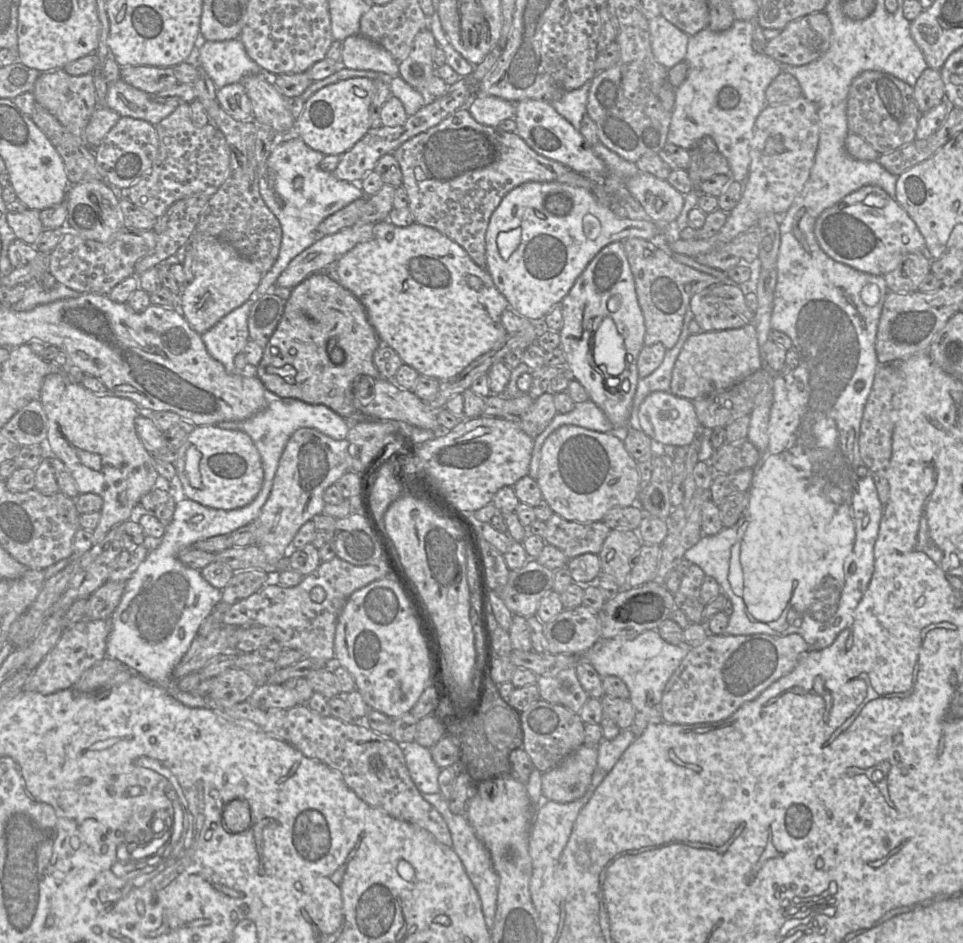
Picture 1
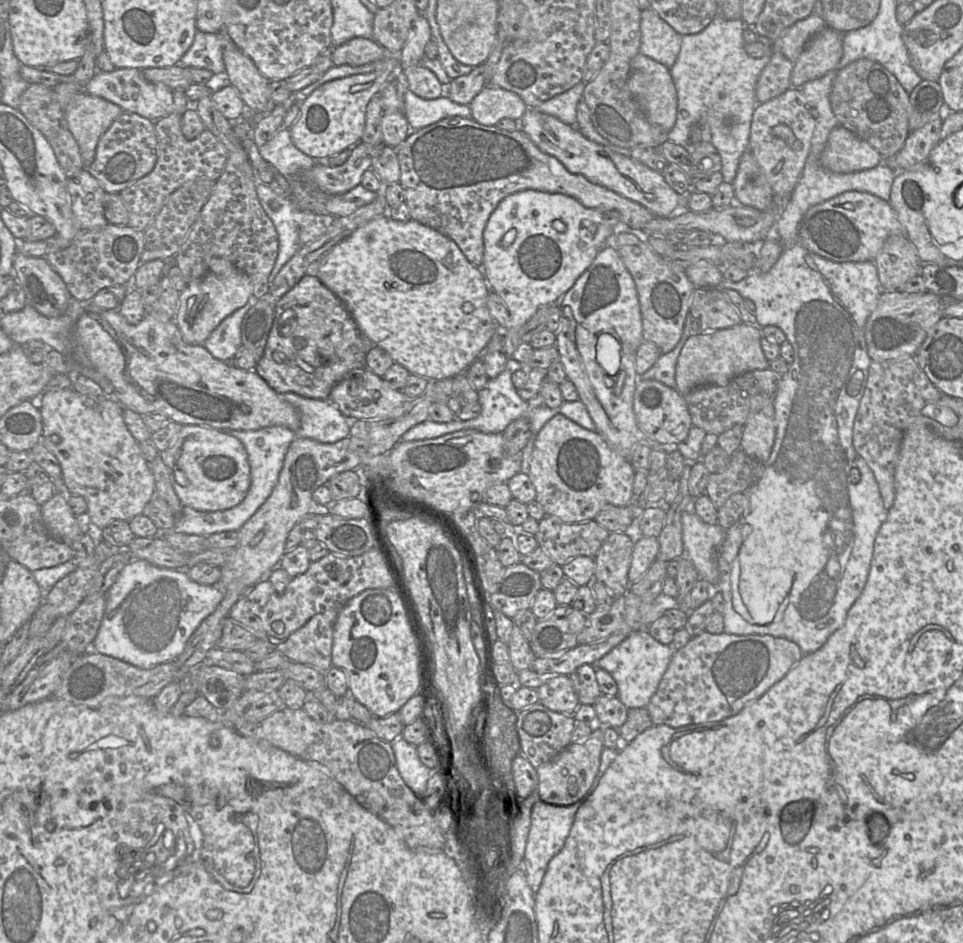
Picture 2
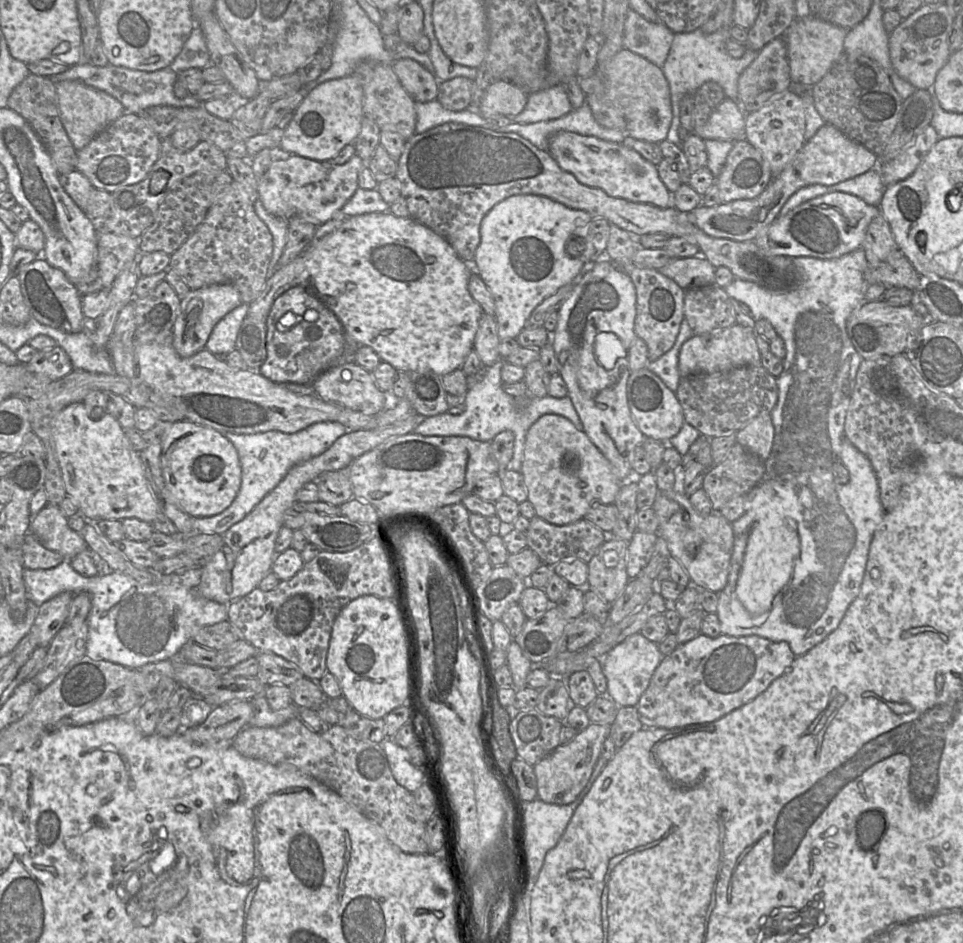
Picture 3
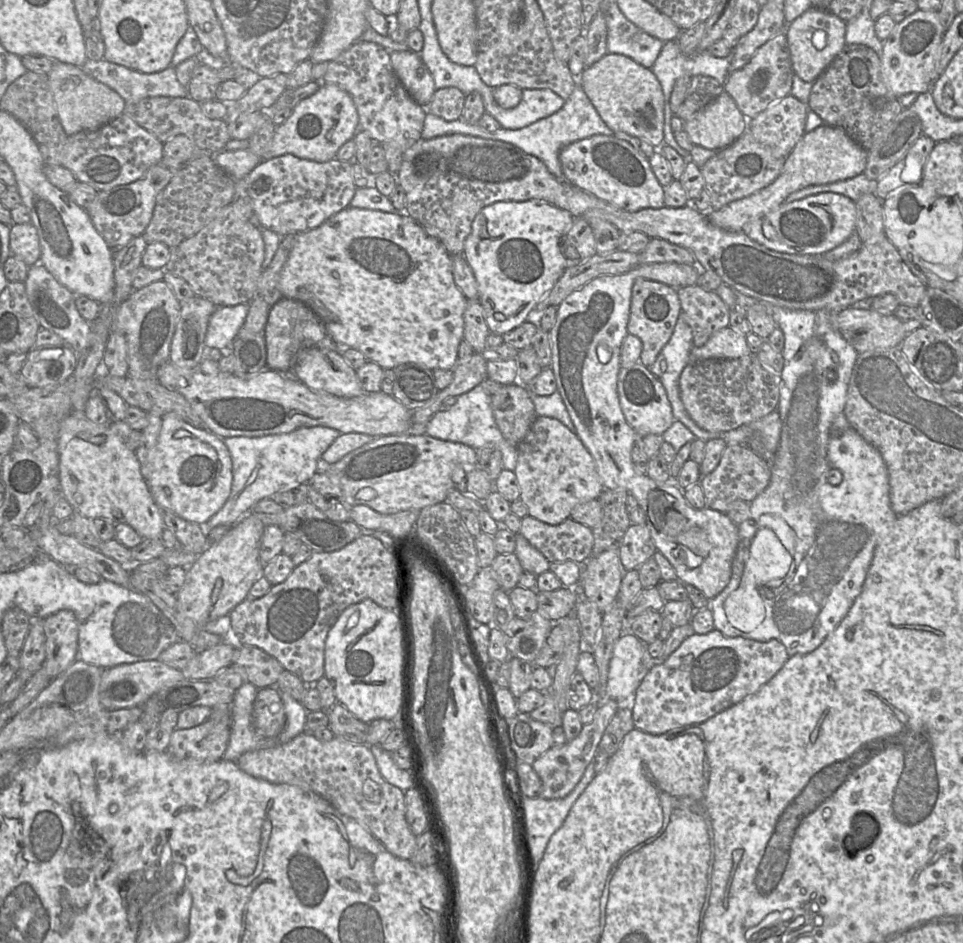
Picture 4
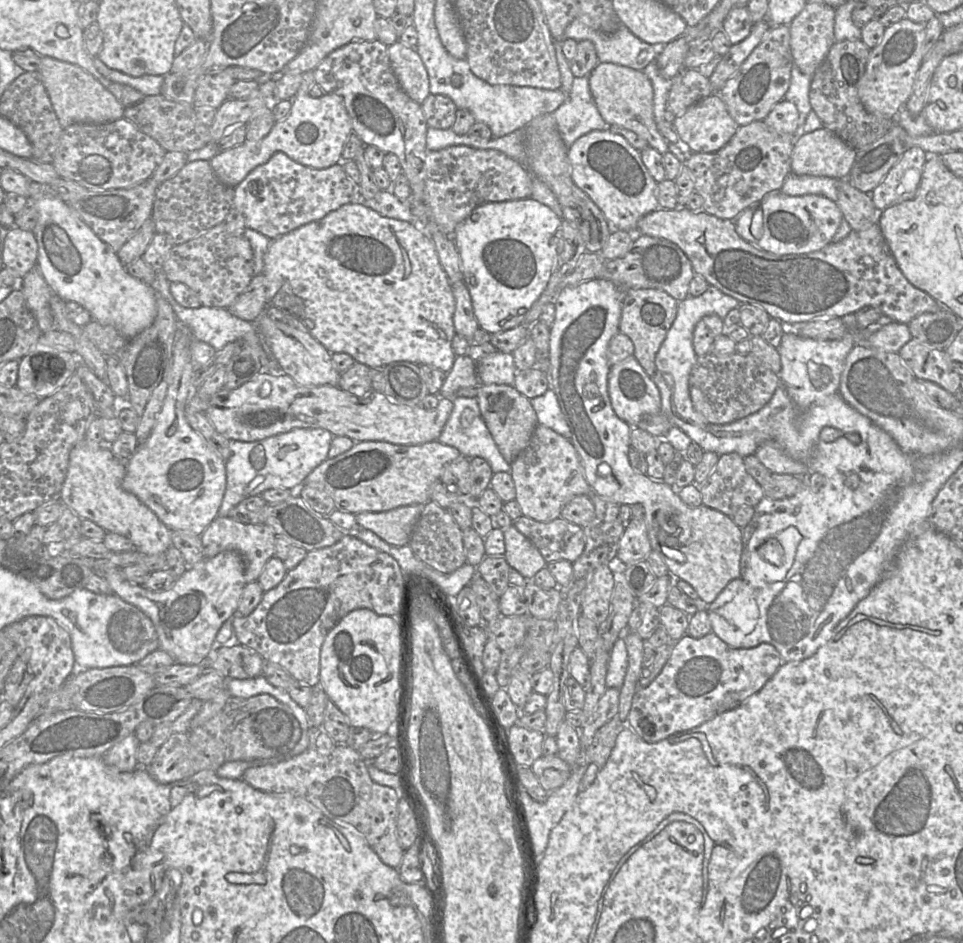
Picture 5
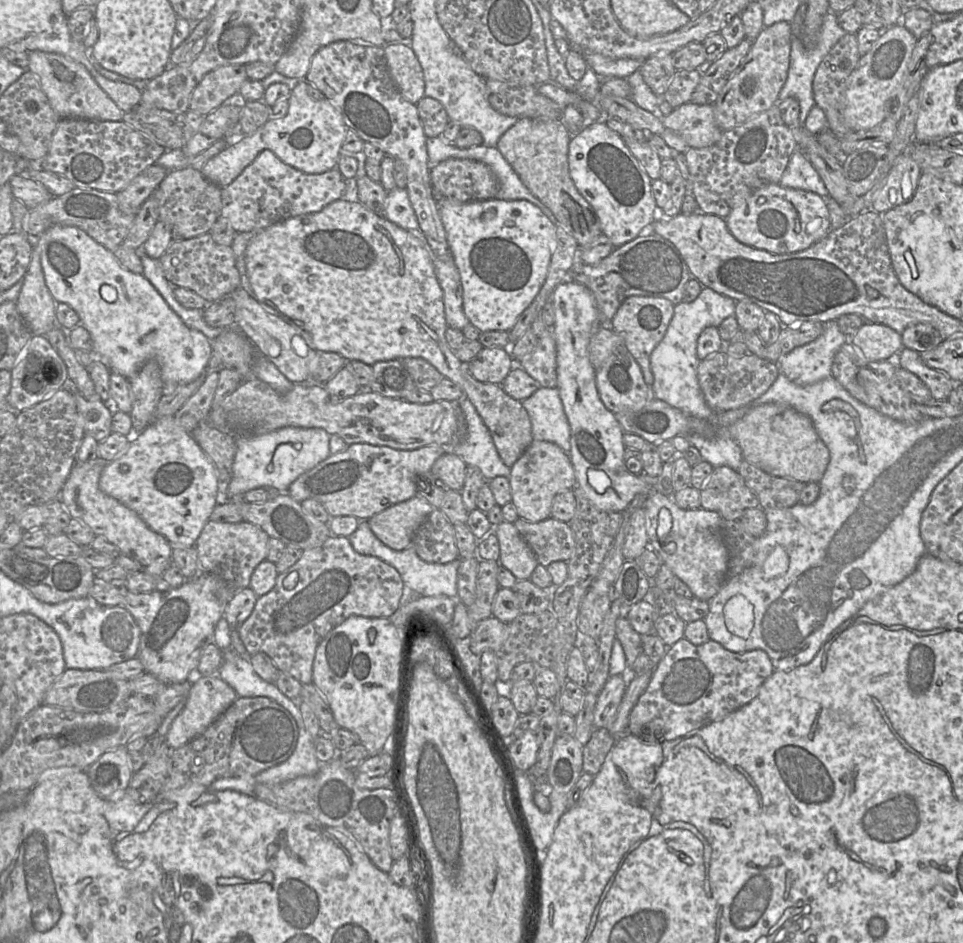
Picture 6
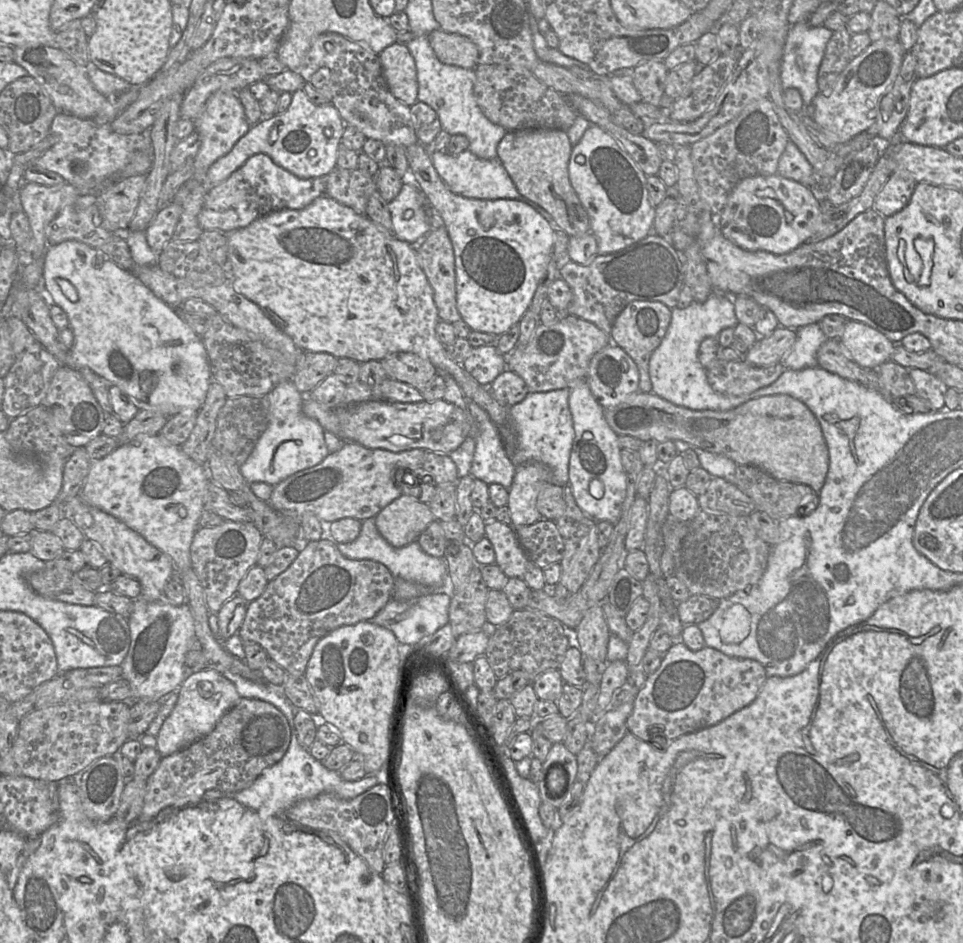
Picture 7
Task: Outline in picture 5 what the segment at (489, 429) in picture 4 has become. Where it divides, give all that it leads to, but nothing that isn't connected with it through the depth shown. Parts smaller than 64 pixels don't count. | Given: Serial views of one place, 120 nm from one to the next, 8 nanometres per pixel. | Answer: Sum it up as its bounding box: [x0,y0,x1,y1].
[437,396,511,473]

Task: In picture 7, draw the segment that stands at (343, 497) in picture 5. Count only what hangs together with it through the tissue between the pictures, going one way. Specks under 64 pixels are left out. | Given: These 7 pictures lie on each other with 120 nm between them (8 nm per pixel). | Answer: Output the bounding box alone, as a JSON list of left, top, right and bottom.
[267,442,426,523]

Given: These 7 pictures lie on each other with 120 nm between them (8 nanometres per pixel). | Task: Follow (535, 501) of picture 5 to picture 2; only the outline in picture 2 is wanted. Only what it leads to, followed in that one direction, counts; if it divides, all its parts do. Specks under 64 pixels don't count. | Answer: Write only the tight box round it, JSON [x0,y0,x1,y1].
[528,414,635,523]

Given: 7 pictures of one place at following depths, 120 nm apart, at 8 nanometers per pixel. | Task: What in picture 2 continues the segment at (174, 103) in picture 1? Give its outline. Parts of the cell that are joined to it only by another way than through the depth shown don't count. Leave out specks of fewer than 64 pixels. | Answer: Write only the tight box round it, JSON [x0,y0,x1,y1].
[85,68,174,121]

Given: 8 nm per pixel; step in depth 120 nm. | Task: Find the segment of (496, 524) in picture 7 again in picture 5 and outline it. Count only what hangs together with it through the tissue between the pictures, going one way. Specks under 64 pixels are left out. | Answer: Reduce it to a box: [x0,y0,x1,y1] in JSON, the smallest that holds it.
[501,524,547,581]

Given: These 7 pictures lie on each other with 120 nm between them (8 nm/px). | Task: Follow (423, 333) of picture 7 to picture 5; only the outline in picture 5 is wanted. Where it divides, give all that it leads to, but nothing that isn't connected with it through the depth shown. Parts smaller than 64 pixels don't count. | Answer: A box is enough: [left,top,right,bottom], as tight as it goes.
[262,203,538,464]

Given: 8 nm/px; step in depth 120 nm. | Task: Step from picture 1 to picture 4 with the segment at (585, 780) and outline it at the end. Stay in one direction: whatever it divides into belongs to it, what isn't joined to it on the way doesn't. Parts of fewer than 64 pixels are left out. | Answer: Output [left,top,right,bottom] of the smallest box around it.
[532,699,620,799]

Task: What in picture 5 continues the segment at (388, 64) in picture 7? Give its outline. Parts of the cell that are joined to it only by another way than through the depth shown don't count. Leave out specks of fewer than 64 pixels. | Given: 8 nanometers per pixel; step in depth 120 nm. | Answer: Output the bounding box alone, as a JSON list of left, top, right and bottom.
[388,41,430,104]

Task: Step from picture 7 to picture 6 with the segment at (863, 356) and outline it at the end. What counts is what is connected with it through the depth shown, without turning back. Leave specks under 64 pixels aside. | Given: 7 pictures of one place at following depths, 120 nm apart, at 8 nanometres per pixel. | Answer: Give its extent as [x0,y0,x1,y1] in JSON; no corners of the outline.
[849,322,904,361]

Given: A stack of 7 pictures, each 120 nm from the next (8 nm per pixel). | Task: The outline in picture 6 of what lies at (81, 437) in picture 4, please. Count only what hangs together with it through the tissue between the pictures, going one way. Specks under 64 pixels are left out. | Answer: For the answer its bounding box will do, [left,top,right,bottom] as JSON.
[59,458,172,578]

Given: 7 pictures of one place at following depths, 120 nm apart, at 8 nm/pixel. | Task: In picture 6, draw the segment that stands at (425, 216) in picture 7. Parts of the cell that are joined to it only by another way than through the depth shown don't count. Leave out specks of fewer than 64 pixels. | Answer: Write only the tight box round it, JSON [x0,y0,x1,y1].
[383,187,427,248]

